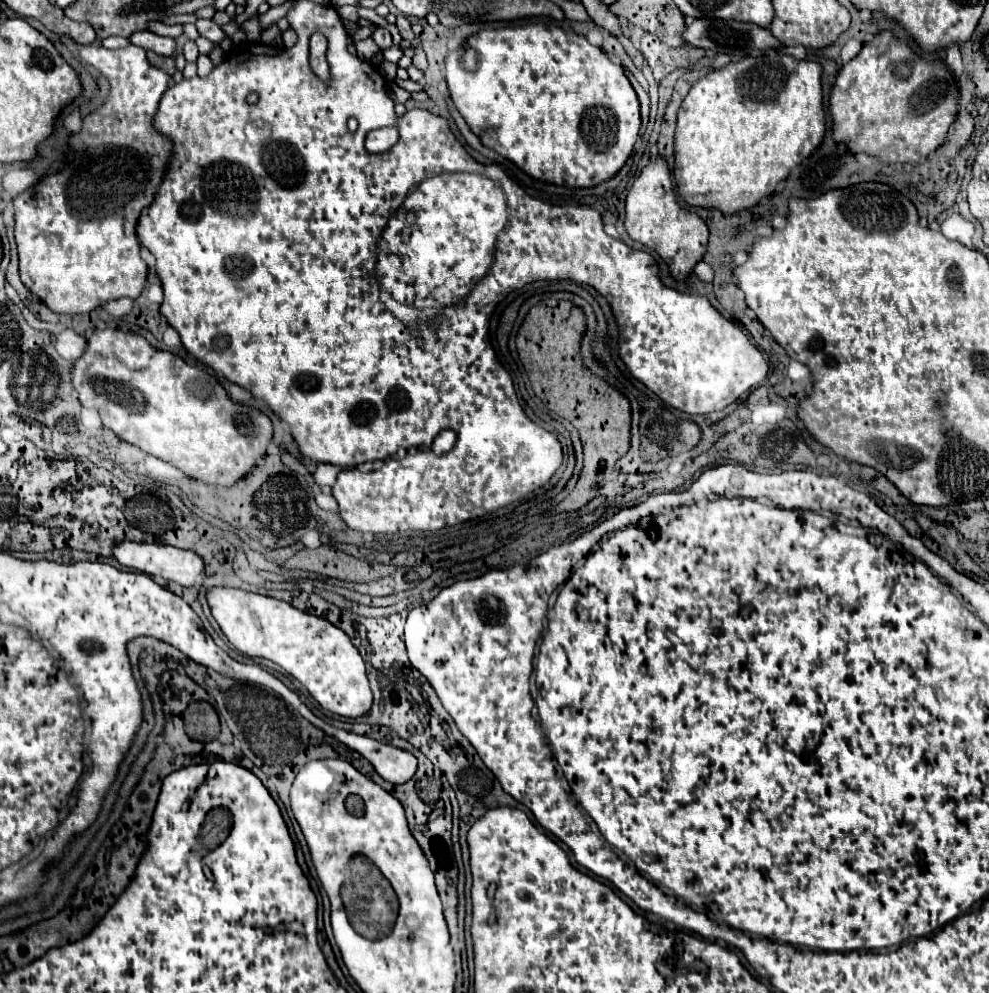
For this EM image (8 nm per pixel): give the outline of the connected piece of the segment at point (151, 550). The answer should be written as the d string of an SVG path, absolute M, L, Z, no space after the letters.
M123 541L113 549L113 555L127 569L135 569L135 571L145 573L149 577L159 577L159 579L165 579L165 581L173 581L173 583L179 583L183 587L197 585L205 575L203 559L197 553L187 551L187 549L177 549L177 547L171 547L171 545Z

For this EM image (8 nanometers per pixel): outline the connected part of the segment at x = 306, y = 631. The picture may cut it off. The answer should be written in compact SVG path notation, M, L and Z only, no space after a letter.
M209 589L211 615L233 647L249 657L263 657L293 675L327 711L341 717L361 717L373 705L365 661L351 639L327 619L309 615L285 601L255 595L243 589Z

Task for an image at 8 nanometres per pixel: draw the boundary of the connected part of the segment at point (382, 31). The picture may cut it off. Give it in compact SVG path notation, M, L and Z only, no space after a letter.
M379 27L377 31L373 31L371 39L377 43L377 47L379 47L381 51L385 51L385 49L389 49L389 47L393 45L393 37L391 37L389 29L385 29L385 27Z

